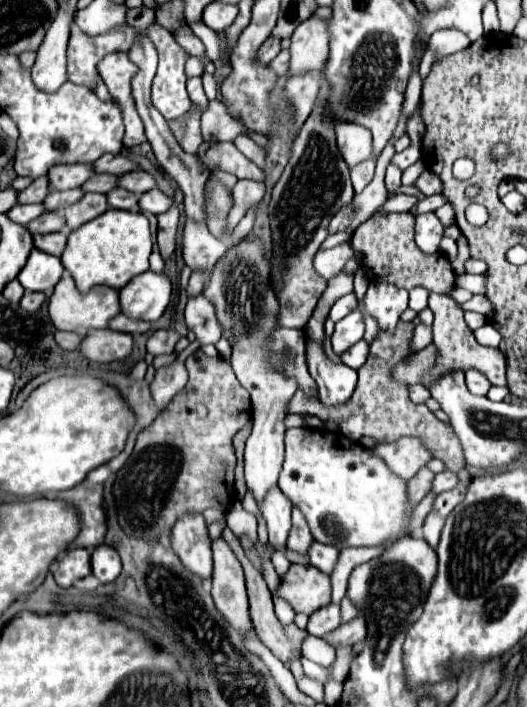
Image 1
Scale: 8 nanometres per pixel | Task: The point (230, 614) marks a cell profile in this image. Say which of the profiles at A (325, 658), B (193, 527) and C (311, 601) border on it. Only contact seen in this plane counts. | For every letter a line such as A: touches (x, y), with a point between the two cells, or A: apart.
A: apart
B: touches (211, 559)
C: apart

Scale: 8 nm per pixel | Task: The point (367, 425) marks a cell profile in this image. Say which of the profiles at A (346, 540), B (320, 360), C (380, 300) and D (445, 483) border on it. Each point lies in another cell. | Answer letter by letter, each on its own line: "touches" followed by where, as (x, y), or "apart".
A: touches (351, 438)
B: touches (343, 402)
C: touches (390, 331)
D: touches (452, 471)

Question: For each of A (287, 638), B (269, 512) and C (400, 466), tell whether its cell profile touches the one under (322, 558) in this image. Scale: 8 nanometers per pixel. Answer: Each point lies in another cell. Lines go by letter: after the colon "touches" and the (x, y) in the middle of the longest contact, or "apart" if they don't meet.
A: apart
B: apart
C: apart

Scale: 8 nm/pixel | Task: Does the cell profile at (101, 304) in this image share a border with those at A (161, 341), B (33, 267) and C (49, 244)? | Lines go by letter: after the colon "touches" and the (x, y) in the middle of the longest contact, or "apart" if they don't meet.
A: apart
B: touches (56, 284)
C: apart

